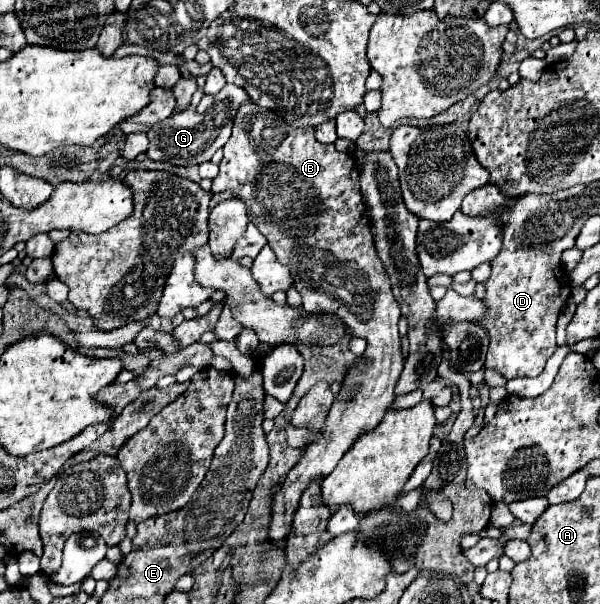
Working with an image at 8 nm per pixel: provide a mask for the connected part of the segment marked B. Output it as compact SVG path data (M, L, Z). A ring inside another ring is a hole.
M247 101L239 107L233 123L233 133L223 147L223 159L219 163L219 175L213 179L213 193L231 191L239 197L245 207L249 221L259 227L259 231L267 237L271 249L279 257L283 265L289 267L295 289L303 297L303 309L315 315L335 315L347 323L347 331L355 337L363 337L369 347L361 355L367 359L363 367L355 367L355 375L345 377L339 395L333 401L333 407L327 415L327 423L323 429L323 437L319 443L313 443L305 449L303 459L287 473L285 483L279 489L281 503L273 507L273 521L269 527L269 539L279 547L285 547L285 537L291 533L293 513L301 499L301 493L307 489L309 479L329 475L345 451L353 445L353 441L379 425L387 409L395 399L395 383L403 371L403 355L397 323L401 317L399 305L393 299L391 283L387 279L385 267L373 247L373 233L367 219L367 207L363 203L363 195L359 191L359 169L351 153L339 153L333 145L323 145L315 139L313 127L291 127L281 121L273 111L261 111L259 105Z

